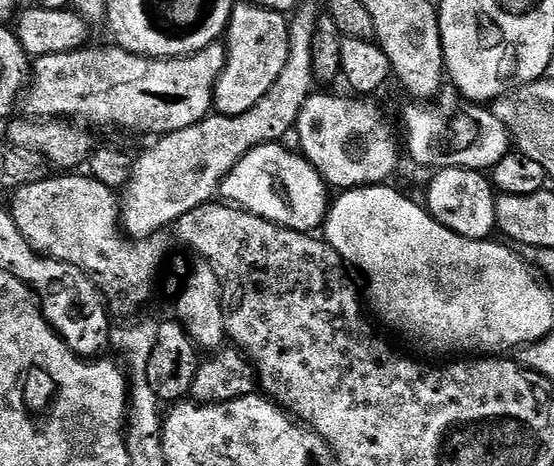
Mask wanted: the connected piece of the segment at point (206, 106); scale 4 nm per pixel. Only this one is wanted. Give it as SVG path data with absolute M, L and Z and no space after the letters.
M221 43L210 44L190 56L173 58L137 56L117 46L90 47L83 46L76 52L39 56L33 61L20 100L21 107L26 107L27 117L65 118L71 122L85 122L87 125L115 124L130 132L151 132L151 137L157 138L167 132L184 130L211 115L214 108L214 84L226 64L226 50Z

